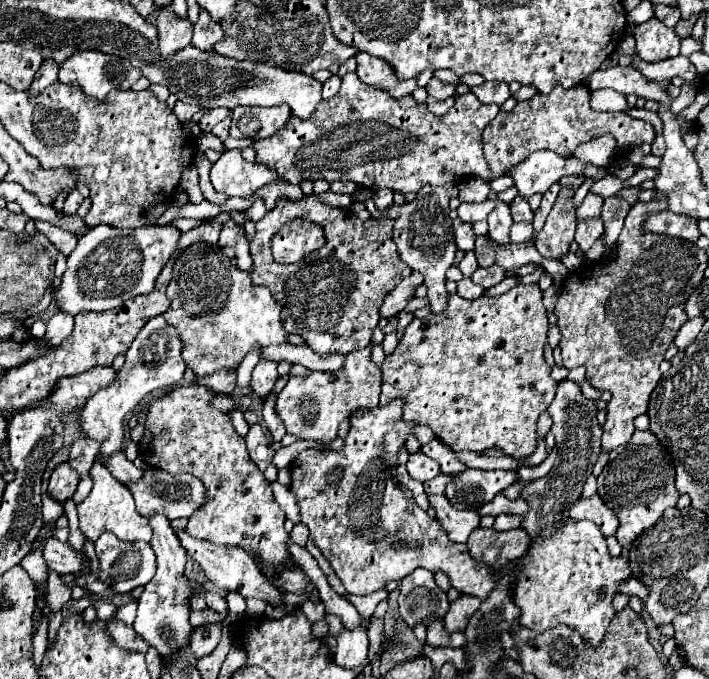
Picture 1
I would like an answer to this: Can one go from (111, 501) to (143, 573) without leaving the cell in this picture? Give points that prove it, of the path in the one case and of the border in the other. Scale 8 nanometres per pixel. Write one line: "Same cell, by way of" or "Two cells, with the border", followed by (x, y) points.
Two cells, with the border (95, 542), (103, 533), (106, 532), (114, 533), (119, 539), (122, 539), (123, 541), (150, 542)

